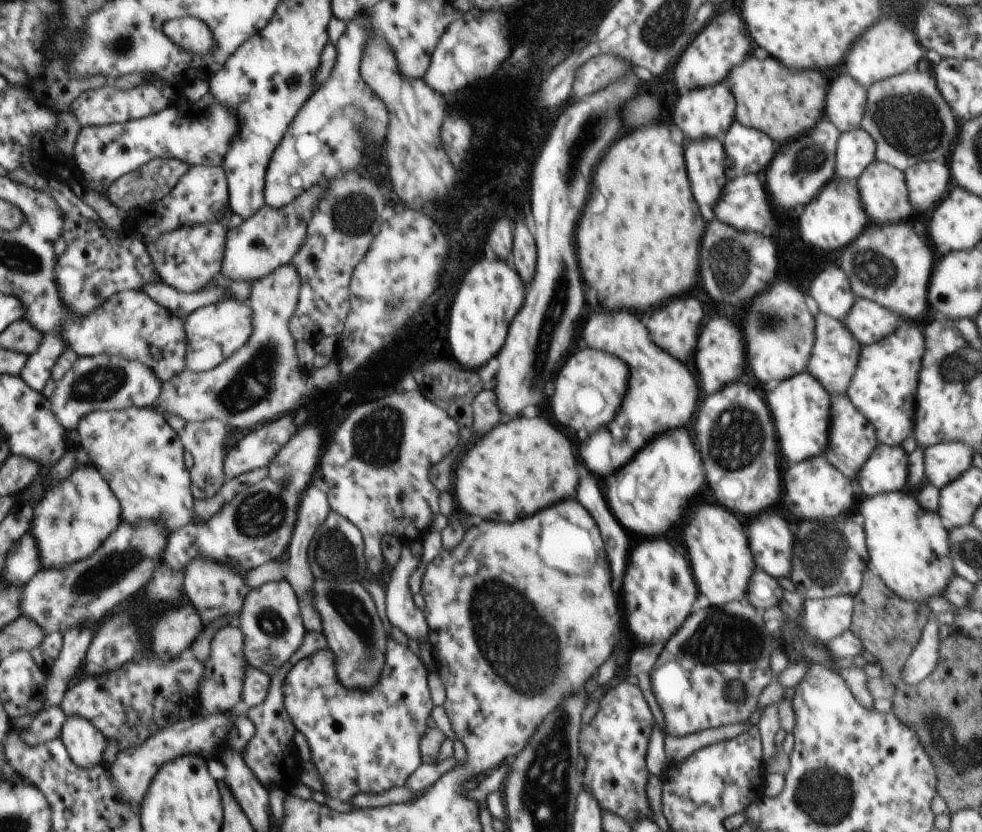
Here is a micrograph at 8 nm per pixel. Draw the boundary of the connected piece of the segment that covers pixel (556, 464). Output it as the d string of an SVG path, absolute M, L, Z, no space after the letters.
M522 416L502 422L487 433L456 468L452 492L462 510L494 522L514 522L562 496L574 496L578 474L570 442L548 420Z

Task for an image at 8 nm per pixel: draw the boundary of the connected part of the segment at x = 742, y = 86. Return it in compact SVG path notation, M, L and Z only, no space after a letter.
M750 54L732 68L724 83L734 95L737 121L766 133L776 144L804 135L824 118L829 86L818 70L794 70L774 57L758 60Z

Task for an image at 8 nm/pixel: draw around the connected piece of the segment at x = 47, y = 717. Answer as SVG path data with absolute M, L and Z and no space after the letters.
M60 706L44 708L34 716L28 728L20 729L20 738L28 746L38 746L48 740L60 739L64 722L67 721L66 712Z

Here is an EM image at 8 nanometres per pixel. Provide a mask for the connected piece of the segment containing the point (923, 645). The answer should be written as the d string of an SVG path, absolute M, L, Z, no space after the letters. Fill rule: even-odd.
M930 614L919 643L902 668L902 678L906 684L918 684L921 680L929 678L930 674L938 668L940 641L936 619L936 615Z

